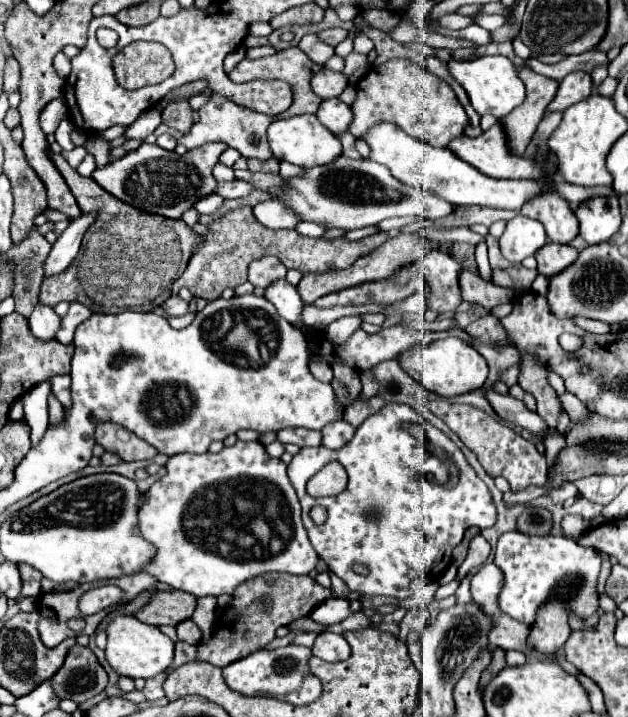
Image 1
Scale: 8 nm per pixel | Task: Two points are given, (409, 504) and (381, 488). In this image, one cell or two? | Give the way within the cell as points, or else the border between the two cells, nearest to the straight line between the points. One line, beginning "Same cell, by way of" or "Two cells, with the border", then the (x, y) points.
Same cell, by way of (394, 497)

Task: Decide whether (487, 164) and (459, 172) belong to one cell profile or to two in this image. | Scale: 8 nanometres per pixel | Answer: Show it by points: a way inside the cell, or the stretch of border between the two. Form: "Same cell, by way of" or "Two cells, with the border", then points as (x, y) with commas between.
Two cells, with the border (453, 154), (461, 159), (461, 161), (465, 161), (466, 164), (480, 171), (483, 175), (500, 180)

